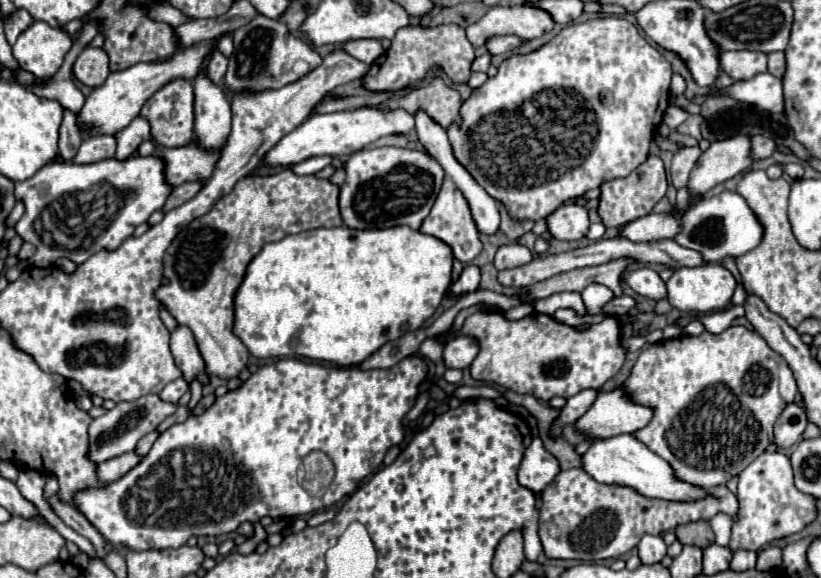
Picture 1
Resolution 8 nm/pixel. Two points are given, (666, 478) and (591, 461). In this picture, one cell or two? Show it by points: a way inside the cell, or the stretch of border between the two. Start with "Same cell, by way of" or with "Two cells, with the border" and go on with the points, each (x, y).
Same cell, by way of (658, 478)

